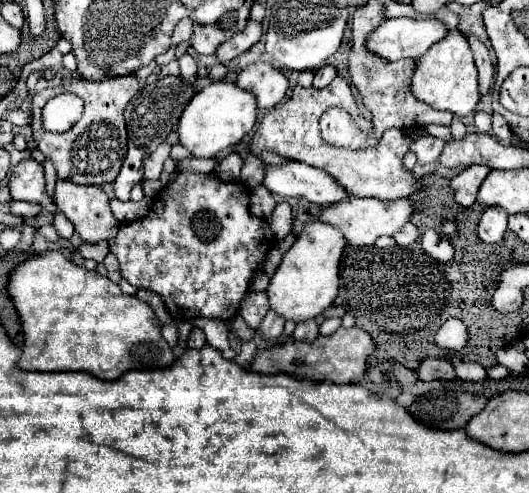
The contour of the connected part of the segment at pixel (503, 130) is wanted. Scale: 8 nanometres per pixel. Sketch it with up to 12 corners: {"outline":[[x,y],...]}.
{"outline":[[493,113],[493,133],[497,139],[511,139],[511,129],[501,115]]}

